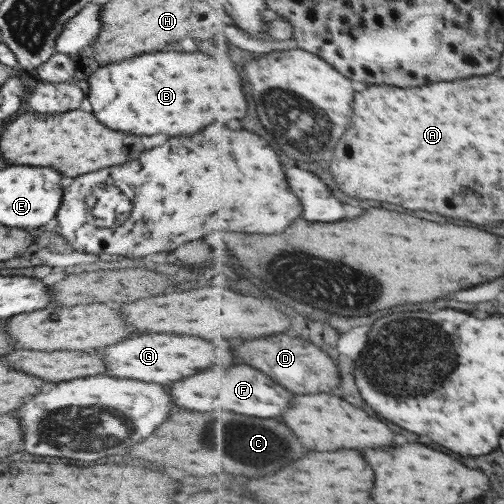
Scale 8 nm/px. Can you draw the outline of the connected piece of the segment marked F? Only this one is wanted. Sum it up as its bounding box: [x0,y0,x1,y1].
[169,364,291,418]

